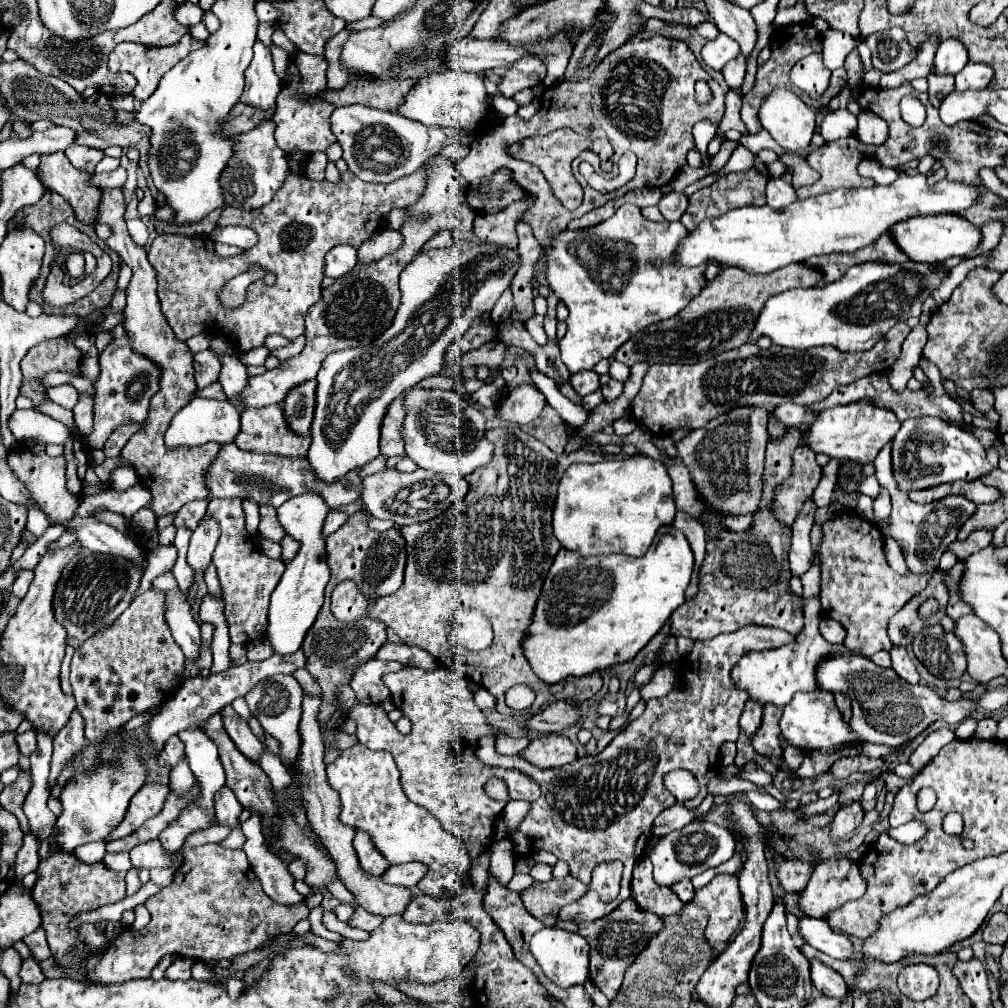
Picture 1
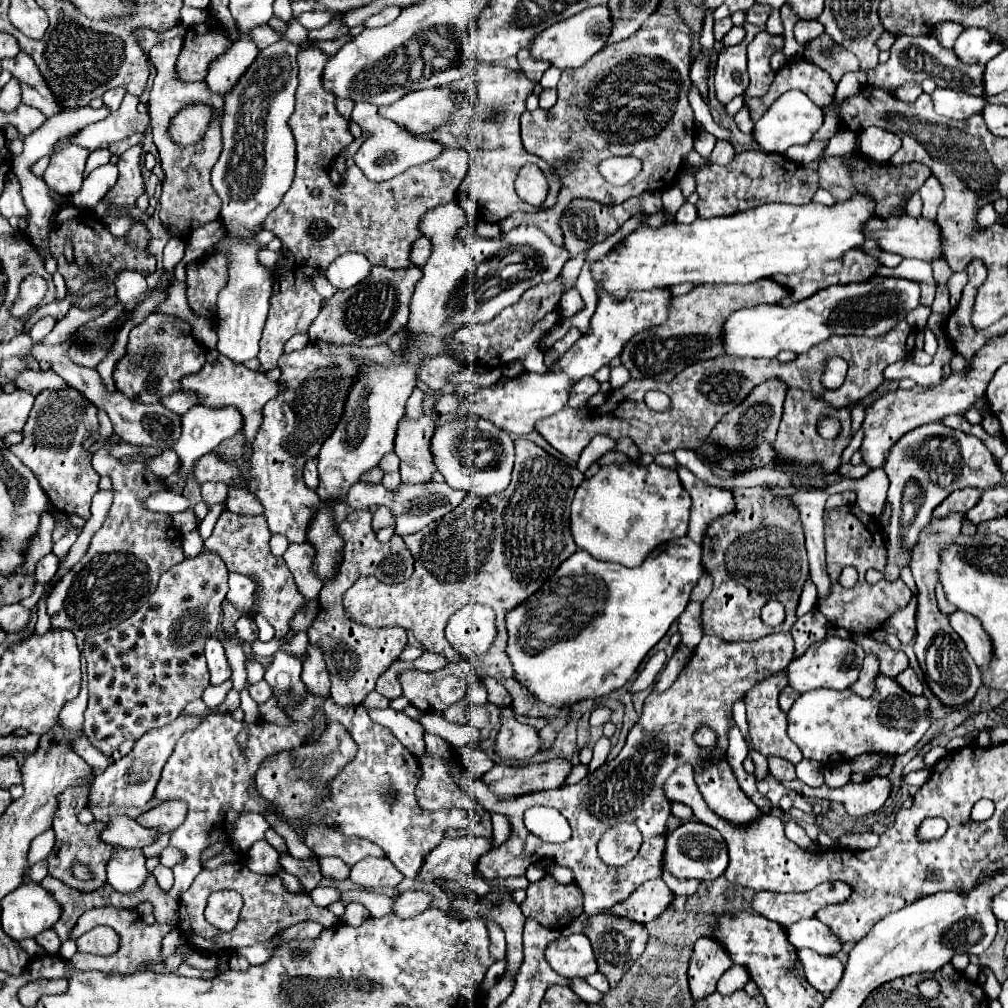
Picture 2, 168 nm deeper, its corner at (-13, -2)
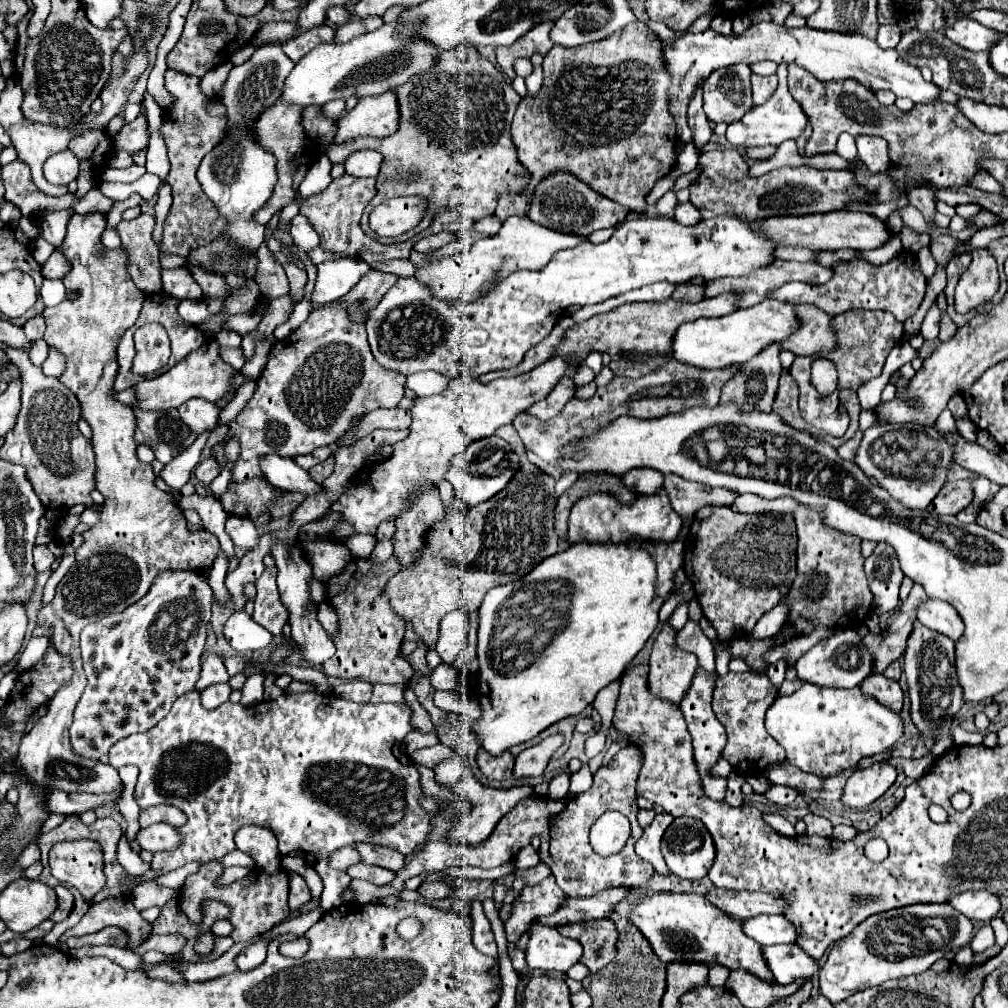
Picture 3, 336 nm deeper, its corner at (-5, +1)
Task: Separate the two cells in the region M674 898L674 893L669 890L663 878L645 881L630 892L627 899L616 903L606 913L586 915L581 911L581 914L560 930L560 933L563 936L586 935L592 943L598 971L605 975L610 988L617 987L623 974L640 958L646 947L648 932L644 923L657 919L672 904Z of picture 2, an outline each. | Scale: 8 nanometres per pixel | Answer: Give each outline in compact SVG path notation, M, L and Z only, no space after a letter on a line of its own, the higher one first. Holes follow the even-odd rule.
M663 878L652 879L641 883L630 892L627 899L610 907L606 914L644 924L657 919L674 898L674 893L669 890Z
M583 911L567 927L560 930L560 933L563 936L583 934L588 937L590 943L592 943L598 971L605 975L610 988L617 987L623 974L629 970L629 967L633 966L636 959L640 958L648 939L647 929L642 923L634 923L629 919L615 917L606 913L586 915Z

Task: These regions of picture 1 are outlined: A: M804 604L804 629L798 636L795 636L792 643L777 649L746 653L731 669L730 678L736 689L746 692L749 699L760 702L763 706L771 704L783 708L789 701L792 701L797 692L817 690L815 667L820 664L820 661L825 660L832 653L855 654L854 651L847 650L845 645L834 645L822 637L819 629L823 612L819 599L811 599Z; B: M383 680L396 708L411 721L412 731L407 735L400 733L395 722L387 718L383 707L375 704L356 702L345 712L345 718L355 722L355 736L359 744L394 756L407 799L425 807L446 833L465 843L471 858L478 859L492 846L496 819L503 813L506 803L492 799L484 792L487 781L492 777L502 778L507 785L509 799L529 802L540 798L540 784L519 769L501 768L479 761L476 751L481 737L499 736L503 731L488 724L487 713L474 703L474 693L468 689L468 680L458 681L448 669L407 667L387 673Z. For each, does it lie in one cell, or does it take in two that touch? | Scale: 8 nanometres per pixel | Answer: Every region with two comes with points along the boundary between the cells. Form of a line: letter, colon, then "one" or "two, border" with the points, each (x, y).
A: one
B: one

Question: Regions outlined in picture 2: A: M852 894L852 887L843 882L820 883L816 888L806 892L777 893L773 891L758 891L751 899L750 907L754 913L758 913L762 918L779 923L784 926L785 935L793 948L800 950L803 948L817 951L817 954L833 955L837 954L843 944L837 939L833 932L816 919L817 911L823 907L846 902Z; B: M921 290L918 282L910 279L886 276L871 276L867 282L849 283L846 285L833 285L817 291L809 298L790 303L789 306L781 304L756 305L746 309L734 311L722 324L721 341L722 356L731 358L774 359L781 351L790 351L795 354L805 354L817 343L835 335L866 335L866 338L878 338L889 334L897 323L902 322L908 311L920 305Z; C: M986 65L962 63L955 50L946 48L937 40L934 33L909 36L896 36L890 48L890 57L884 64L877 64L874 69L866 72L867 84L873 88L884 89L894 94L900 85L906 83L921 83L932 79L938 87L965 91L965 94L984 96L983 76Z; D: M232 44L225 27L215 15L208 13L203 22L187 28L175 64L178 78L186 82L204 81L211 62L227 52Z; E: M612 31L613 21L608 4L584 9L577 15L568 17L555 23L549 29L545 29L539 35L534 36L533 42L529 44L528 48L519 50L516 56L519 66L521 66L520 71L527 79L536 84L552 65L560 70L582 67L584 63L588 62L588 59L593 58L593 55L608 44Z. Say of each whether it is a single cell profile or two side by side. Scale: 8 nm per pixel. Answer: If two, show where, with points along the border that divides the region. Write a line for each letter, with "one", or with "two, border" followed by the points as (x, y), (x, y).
A: two, border (815, 916), (800, 918), (784, 926)
B: one
C: one
D: one
E: two, border (528, 47), (529, 52), (535, 58), (545, 60), (551, 65)

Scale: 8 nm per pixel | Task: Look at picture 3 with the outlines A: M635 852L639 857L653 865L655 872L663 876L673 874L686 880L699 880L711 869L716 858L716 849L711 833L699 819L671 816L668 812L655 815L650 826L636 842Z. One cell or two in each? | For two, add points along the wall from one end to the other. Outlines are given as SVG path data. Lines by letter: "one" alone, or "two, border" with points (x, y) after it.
A: two, border (674, 818), (664, 830), (660, 841), (662, 858), (672, 873)

